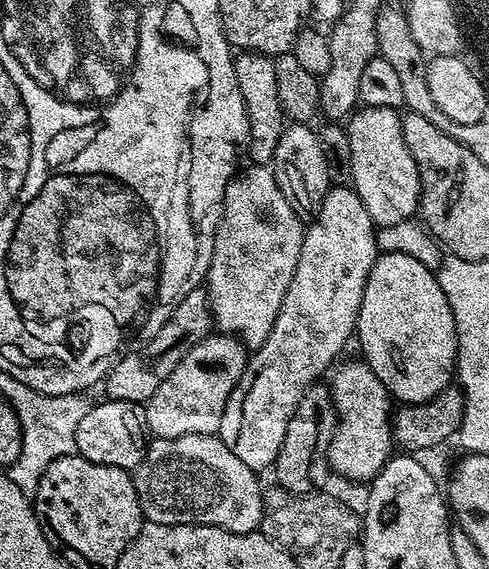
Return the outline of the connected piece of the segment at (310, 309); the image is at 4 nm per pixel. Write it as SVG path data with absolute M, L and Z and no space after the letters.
M334 185L327 192L319 212L305 226L299 264L295 264L295 276L291 276L279 316L275 316L275 328L271 328L264 344L248 355L245 370L239 376L223 412L219 431L221 442L227 444L227 448L231 448L231 452L235 452L235 456L239 456L239 460L243 460L243 464L255 472L268 471L276 462L287 424L293 411L306 397L305 389L321 373L324 375L330 369L338 359L337 353L348 344L349 338L351 342L354 337L357 313L363 304L363 288L367 284L367 276L373 273L378 257L377 230L367 208L363 208L363 200L359 200L359 196L348 185Z

